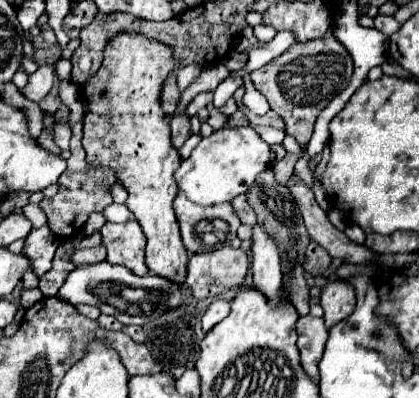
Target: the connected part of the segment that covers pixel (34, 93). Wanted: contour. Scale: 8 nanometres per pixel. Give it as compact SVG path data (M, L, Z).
M51 65L39 67L33 75L29 75L27 85L21 89L23 97L29 97L29 101L39 103L49 93L49 89L53 85L53 79L55 79L55 71L53 71Z

